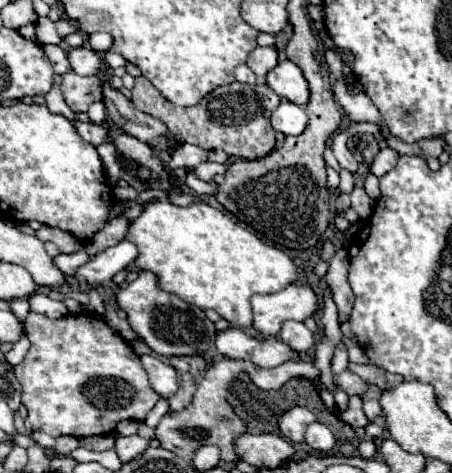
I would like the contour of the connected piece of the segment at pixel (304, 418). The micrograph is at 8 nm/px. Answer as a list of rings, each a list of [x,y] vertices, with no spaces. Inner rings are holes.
[[[295,406],[291,410],[287,410],[279,422],[279,430],[285,438],[289,438],[291,442],[303,442],[305,436],[305,428],[309,426],[309,422],[315,422],[315,414],[307,408]]]

